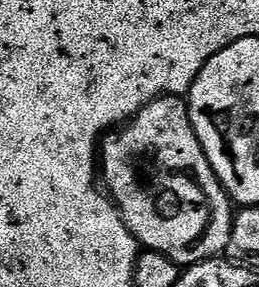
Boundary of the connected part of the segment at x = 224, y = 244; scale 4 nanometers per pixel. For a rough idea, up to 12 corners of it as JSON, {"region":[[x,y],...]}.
{"region":[[184,97],[99,146],[144,249],[182,268],[228,251],[235,206]]}

